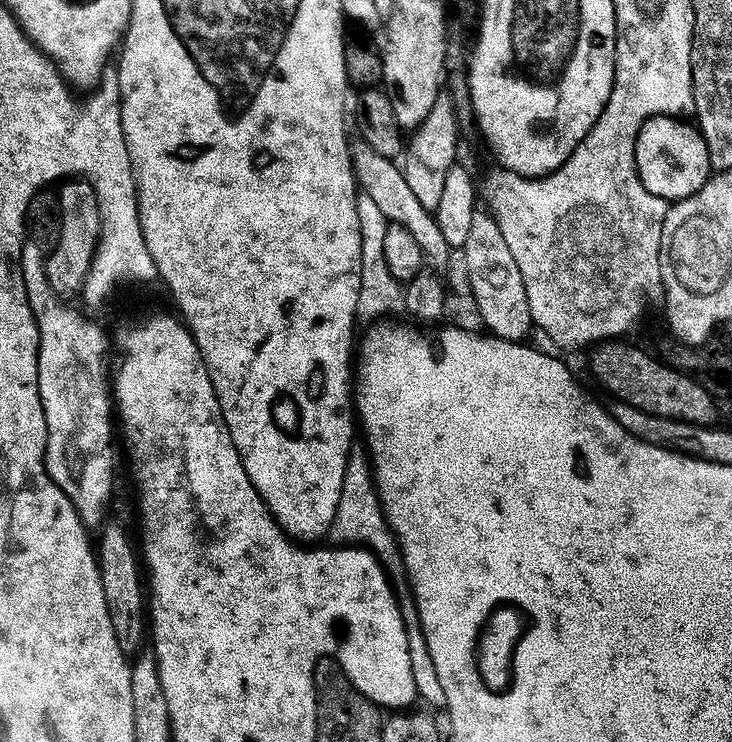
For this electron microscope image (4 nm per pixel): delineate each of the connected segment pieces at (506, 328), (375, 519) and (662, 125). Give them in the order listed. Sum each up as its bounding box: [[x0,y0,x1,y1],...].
[[464,210,533,341],[327,447,446,710],[636,115,712,202]]

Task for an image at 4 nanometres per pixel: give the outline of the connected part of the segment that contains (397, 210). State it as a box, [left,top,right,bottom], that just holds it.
[350,138,450,270]

